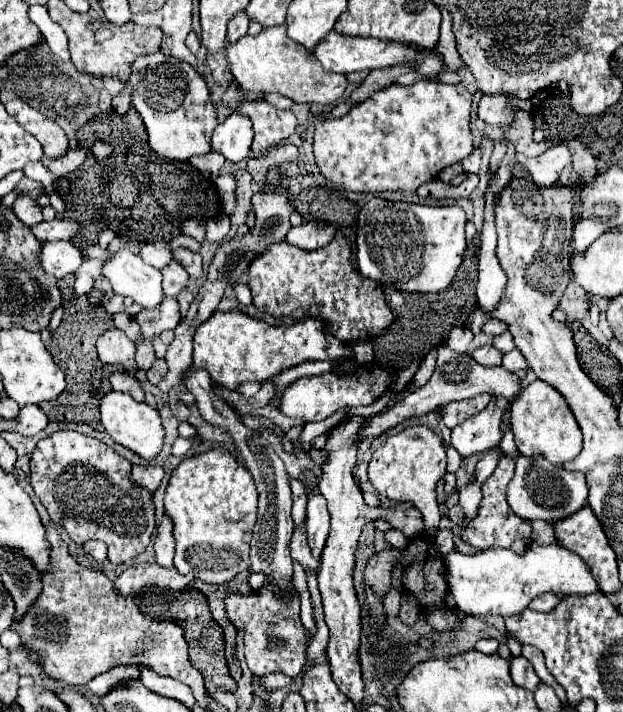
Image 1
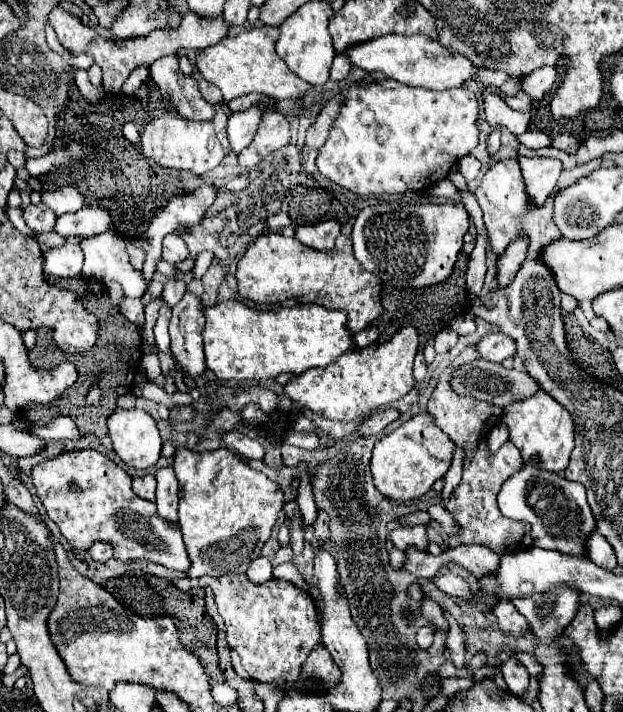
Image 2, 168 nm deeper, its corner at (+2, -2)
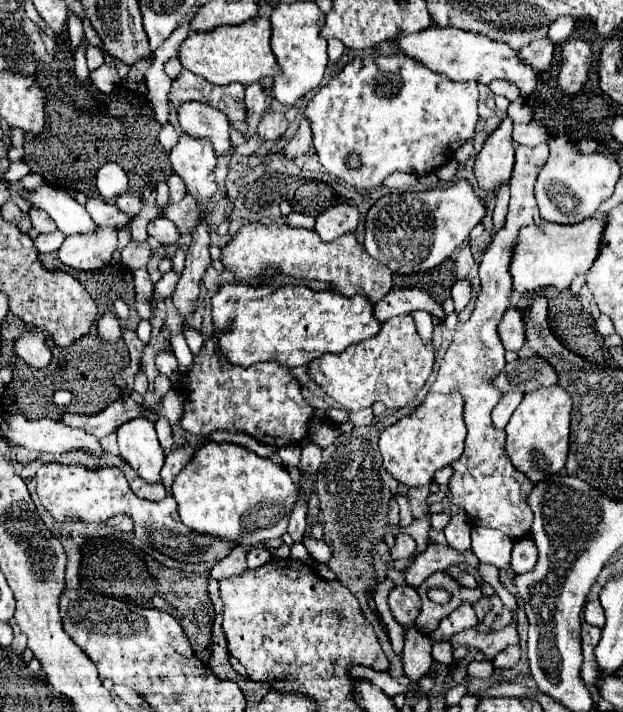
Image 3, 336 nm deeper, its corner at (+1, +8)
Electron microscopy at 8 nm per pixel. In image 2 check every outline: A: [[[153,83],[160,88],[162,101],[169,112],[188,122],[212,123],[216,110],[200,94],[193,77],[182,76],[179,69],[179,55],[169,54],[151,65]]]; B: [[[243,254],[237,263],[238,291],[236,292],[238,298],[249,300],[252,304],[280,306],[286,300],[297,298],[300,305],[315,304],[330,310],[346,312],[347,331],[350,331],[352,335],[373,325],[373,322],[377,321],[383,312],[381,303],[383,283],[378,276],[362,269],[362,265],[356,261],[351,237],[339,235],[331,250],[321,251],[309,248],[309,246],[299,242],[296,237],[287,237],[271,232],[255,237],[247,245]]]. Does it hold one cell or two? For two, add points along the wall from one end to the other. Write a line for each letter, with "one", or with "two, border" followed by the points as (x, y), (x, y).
A: one
B: one

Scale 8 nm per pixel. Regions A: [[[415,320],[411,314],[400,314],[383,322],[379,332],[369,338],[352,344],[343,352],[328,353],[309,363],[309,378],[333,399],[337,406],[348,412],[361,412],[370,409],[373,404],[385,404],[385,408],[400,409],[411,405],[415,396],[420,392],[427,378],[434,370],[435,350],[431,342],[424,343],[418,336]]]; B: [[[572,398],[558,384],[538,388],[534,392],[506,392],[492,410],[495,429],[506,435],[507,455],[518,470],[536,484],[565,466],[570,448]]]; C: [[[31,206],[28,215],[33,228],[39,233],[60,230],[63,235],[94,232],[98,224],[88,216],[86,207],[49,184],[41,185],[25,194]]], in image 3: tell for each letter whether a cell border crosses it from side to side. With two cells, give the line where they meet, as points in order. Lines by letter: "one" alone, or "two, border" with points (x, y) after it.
A: one
B: two, border (524, 393), (504, 426), (504, 430)
C: two, border (31, 207), (38, 206), (42, 208), (58, 229)

